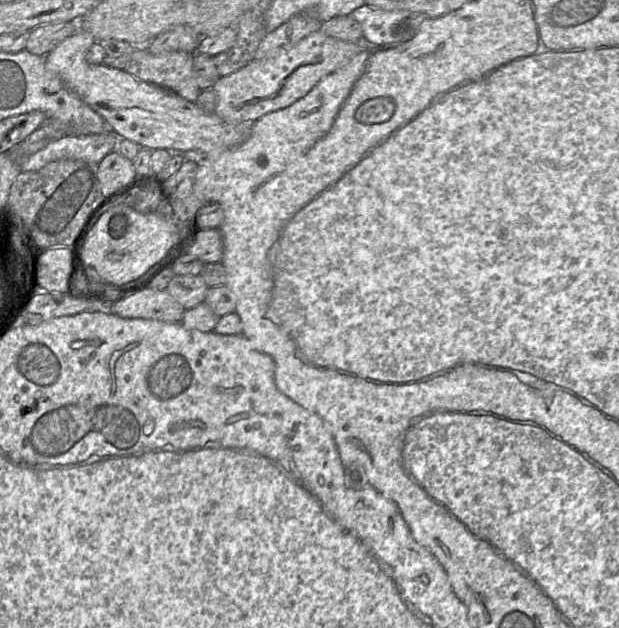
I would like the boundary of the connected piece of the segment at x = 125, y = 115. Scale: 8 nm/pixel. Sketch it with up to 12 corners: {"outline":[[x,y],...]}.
{"outline":[[80,28],[45,67],[118,137],[201,159],[254,121],[215,112],[122,69],[88,63]]}

